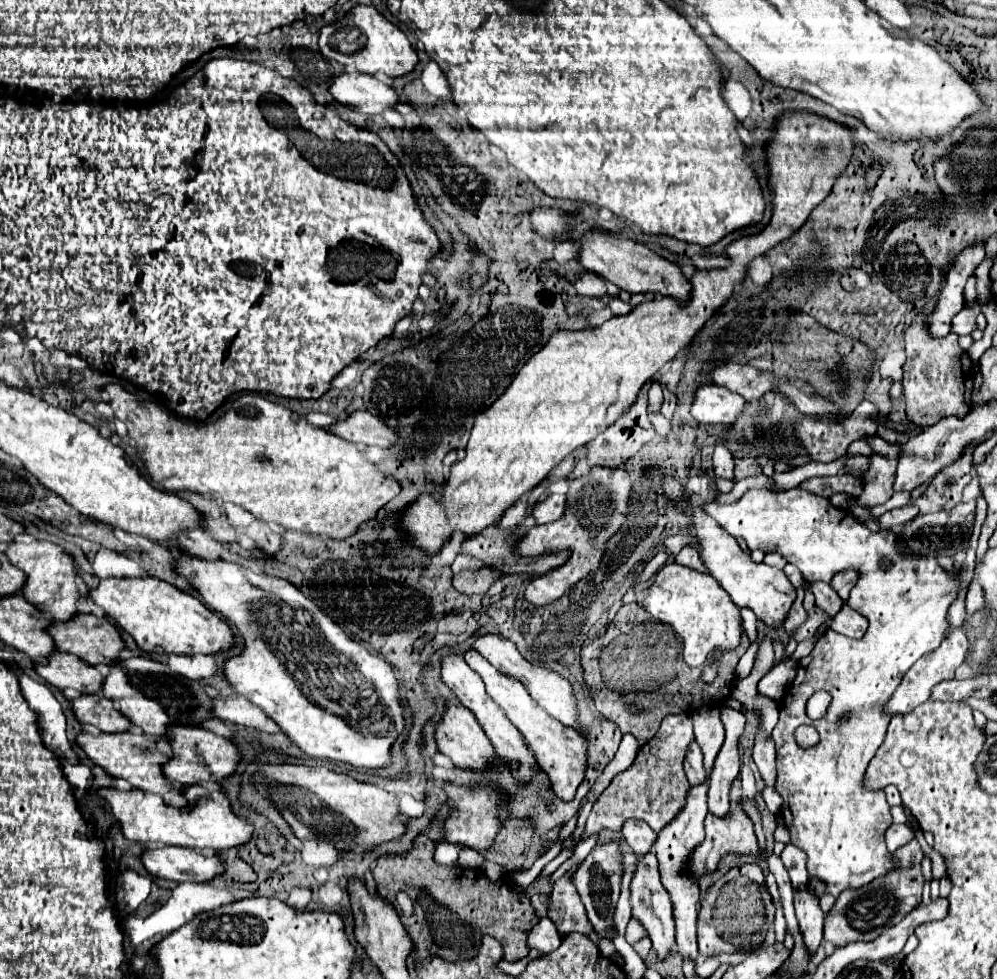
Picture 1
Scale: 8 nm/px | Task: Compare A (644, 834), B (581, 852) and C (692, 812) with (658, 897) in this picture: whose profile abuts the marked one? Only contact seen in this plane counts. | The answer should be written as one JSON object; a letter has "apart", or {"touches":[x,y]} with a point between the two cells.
{"A":{"touches":[644,854]},"B":"apart","C":{"touches":[666,892]}}

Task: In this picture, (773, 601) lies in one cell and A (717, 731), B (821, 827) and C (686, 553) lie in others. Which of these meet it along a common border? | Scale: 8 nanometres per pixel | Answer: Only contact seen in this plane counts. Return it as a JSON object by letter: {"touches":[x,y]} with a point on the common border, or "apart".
{"A":"apart","B":{"touches":[718,524]},"C":{"touches":[701,559]}}

